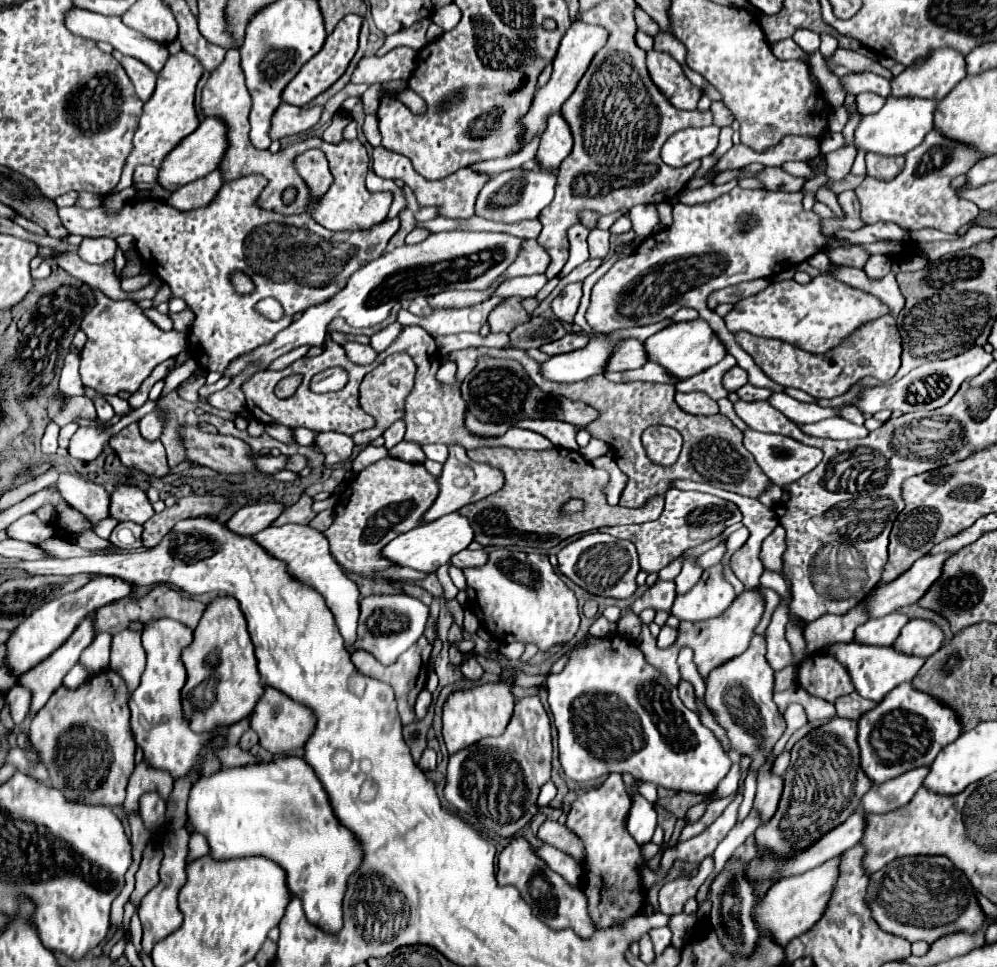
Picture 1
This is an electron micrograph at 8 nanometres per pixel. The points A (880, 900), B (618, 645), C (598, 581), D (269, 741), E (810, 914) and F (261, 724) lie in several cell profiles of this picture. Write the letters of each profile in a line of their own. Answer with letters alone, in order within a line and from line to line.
A
B
C
D F
E

